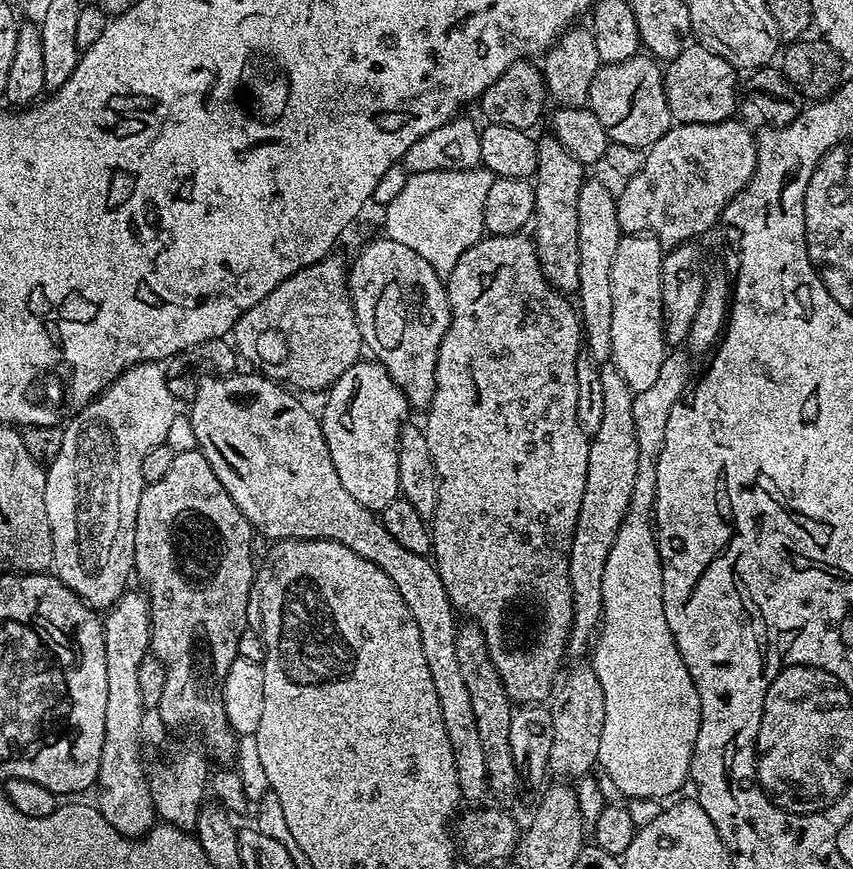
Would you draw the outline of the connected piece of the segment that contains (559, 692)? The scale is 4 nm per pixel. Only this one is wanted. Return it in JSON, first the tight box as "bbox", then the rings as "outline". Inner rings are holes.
{"bbox":[548,666,606,778],"outline":[[[590,666],[576,668],[566,676],[559,681],[550,700],[554,730],[550,738],[548,771],[556,778],[581,778],[597,767],[600,758],[598,746],[604,737],[602,726],[606,722],[606,694],[602,694],[602,682],[598,682],[598,674]]]}

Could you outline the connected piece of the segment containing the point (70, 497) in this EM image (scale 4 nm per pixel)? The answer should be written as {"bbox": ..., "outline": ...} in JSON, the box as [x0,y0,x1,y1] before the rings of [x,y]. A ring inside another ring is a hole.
{"bbox":[46,363,178,610],"outline":[[[159,363],[133,364],[131,368],[125,368],[118,379],[113,380],[95,400],[90,401],[82,411],[77,412],[74,418],[69,419],[63,425],[62,450],[58,450],[58,454],[52,459],[52,463],[47,465],[46,518],[50,522],[50,534],[52,535],[52,568],[54,569],[54,575],[74,595],[80,597],[89,608],[97,610],[111,608],[116,599],[129,587],[128,576],[130,580],[136,567],[134,562],[134,526],[138,518],[138,502],[142,498],[145,485],[142,478],[142,458],[146,458],[146,454],[150,454],[150,450],[154,450],[160,444],[165,443],[170,424],[178,413],[178,407],[176,407],[175,398],[172,397],[170,385],[172,384],[166,375],[165,369]]]}

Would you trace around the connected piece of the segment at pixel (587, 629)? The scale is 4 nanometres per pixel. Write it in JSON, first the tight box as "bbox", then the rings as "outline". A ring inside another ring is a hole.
{"bbox":[567,362,638,657],"outline":[[[611,362],[601,363],[599,369],[600,421],[596,424],[596,433],[593,431],[588,441],[586,490],[582,490],[582,506],[578,506],[578,522],[568,559],[572,595],[572,629],[568,635],[567,651],[569,657],[589,651],[602,623],[602,574],[606,570],[606,558],[610,558],[610,546],[614,546],[614,538],[626,518],[630,494],[634,494],[634,477],[638,475],[633,390]]]}

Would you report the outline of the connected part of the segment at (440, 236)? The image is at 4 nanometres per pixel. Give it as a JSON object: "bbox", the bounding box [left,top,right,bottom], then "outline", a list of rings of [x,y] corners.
{"bbox":[382,166,493,277],"outline":[[[483,166],[411,173],[398,196],[382,208],[383,235],[416,251],[440,277],[448,277],[458,258],[485,235],[486,194],[493,179]]]}

